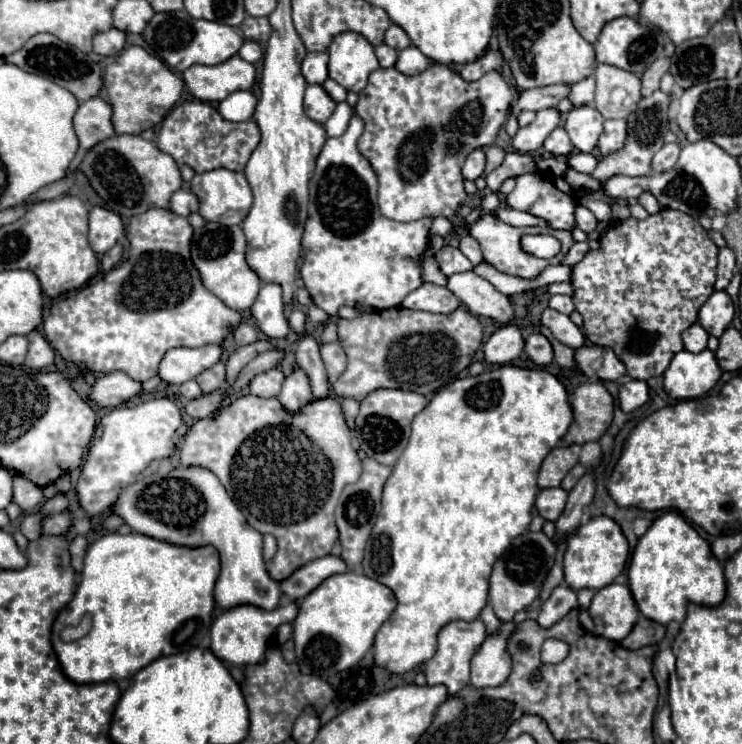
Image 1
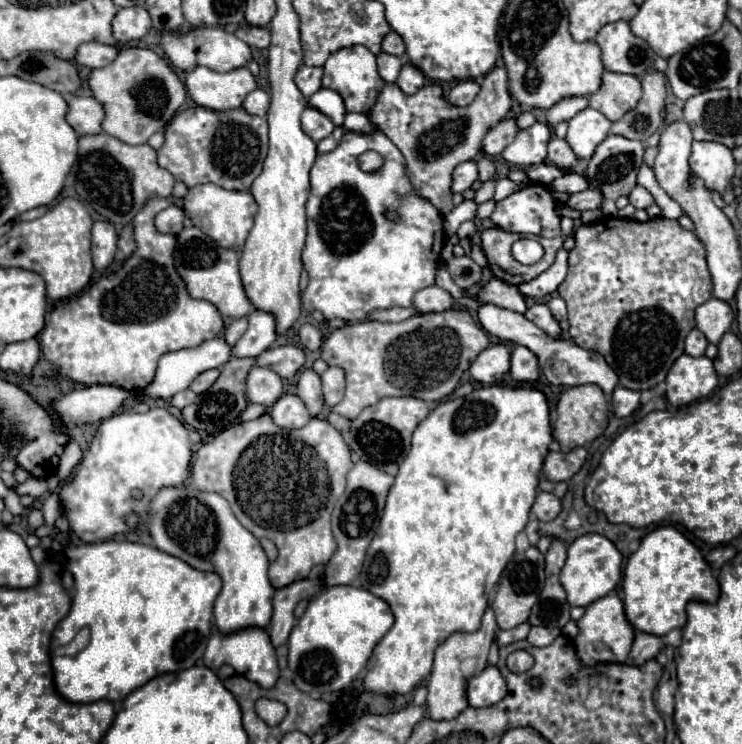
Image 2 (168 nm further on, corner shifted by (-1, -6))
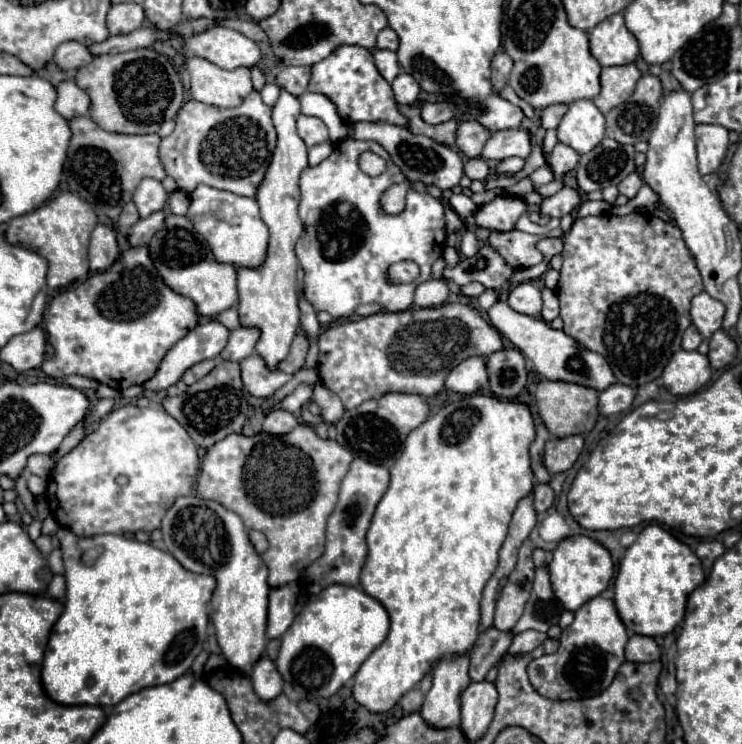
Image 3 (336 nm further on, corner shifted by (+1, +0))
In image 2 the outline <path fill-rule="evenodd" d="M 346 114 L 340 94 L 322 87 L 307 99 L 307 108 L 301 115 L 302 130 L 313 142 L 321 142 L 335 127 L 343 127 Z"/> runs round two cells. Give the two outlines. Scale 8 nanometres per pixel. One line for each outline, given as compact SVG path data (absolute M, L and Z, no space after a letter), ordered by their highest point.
M322 87L307 99L307 107L317 109L318 112L329 117L335 127L343 127L347 112L338 92Z
M307 107L301 115L302 130L315 143L321 142L323 138L330 136L335 126L329 117L324 116L317 109Z

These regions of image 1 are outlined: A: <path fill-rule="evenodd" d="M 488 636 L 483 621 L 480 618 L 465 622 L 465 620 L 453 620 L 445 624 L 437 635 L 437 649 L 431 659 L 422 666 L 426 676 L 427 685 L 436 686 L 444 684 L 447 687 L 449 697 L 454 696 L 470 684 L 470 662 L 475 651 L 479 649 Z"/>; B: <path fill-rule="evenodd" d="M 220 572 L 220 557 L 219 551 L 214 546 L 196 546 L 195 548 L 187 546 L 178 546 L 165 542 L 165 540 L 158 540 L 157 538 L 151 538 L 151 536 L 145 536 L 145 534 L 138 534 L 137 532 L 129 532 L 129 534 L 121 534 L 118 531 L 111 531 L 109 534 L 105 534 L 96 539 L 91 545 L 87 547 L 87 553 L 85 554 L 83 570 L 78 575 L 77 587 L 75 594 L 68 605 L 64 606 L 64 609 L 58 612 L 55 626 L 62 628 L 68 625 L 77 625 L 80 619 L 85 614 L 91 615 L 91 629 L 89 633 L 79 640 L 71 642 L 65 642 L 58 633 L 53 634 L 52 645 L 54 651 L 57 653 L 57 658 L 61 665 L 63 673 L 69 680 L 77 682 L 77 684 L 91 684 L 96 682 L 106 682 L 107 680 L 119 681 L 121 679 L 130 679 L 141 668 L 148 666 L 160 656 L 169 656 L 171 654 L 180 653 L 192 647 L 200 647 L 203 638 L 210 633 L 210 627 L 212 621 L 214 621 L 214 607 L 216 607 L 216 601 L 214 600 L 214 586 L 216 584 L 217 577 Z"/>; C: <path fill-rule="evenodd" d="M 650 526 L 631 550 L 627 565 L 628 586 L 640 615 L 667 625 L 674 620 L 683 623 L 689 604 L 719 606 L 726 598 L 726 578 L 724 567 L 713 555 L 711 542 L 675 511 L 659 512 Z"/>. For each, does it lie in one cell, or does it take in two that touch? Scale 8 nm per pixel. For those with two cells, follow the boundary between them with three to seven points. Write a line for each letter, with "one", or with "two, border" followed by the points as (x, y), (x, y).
A: one
B: one
C: one

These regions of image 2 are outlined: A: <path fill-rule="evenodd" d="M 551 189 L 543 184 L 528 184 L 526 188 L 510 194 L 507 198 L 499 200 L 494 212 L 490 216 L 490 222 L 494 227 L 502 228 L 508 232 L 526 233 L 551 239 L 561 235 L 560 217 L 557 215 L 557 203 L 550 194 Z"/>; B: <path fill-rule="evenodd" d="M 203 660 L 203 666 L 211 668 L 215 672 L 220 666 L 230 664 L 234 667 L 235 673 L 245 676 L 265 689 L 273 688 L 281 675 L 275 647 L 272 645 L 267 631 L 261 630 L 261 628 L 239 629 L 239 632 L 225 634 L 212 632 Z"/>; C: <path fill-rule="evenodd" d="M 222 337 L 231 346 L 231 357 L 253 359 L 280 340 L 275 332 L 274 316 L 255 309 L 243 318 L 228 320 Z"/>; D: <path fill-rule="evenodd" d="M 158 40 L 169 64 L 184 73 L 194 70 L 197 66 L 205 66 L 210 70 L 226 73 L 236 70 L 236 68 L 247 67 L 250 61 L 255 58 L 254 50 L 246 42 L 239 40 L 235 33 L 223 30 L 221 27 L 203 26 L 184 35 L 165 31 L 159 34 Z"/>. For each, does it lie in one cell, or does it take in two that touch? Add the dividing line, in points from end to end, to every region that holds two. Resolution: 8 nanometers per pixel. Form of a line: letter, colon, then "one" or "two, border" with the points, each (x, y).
A: one
B: one
C: two, border (247, 316), (248, 323), (246, 329), (231, 347)
D: one

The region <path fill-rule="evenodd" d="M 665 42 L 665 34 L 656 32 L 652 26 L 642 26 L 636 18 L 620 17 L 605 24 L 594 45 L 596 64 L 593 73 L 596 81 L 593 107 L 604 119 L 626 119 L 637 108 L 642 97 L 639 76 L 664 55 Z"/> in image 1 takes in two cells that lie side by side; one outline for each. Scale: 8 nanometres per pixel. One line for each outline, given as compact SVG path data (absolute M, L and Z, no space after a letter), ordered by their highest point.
M615 18L615 20L605 24L598 40L596 40L596 45L594 45L596 64L610 64L610 66L615 66L640 76L657 58L664 55L665 42L665 34L656 32L652 29L652 26L642 26L637 22L636 18Z
M595 64L594 105L604 119L626 119L642 97L640 77L610 64Z

